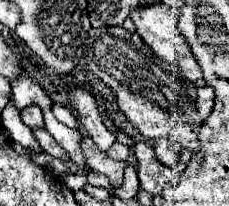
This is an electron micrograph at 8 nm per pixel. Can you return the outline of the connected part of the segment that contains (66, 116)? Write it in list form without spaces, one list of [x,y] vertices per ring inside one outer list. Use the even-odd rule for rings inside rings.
[[[53,105],[53,115],[61,121],[61,123],[65,123],[67,127],[71,127],[71,129],[77,129],[79,127],[79,123],[77,123],[77,119],[75,119],[75,115],[71,113],[71,109],[67,109],[67,107],[63,107],[63,105]]]

